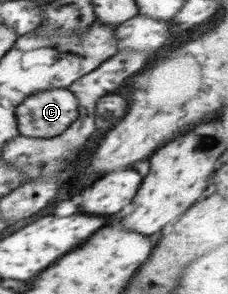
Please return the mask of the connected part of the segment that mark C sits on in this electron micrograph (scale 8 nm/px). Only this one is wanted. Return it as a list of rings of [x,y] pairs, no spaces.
[[[62,88],[38,92],[16,108],[16,118],[22,135],[52,138],[78,118],[78,98]]]

